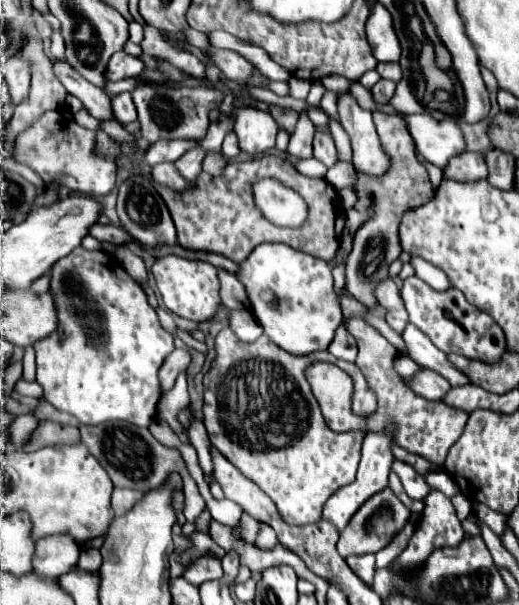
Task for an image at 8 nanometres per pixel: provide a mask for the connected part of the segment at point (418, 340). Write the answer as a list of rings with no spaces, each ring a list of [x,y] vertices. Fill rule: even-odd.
[[[408,325],[404,329],[404,333],[402,333],[402,339],[404,339],[406,347],[408,347],[408,355],[420,367],[426,367],[426,369],[432,369],[432,371],[440,373],[452,387],[472,383],[472,381],[468,381],[468,377],[464,373],[460,373],[460,369],[456,369],[448,361],[448,355],[446,353],[442,353],[440,349],[434,347],[432,341],[428,341],[428,337],[418,327]]]

